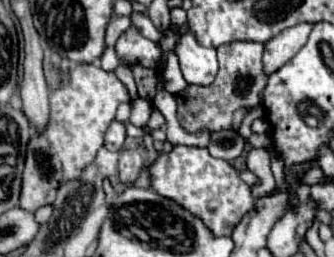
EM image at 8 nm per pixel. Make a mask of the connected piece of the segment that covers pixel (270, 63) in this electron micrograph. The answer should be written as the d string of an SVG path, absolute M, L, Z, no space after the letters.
M300 23L296 27L284 29L280 35L264 43L264 55L262 55L264 73L272 75L284 63L288 63L292 55L296 55L296 51L300 51L300 47L306 43L312 27L314 27L312 23Z

